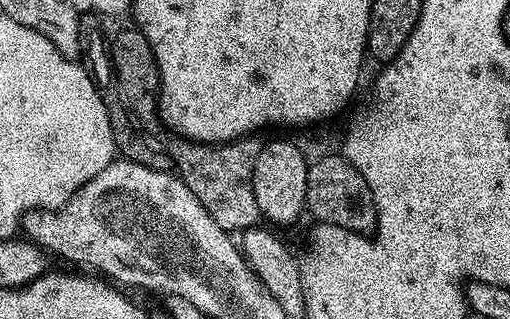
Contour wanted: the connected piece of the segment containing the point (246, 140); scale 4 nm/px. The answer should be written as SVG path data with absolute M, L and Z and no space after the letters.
M253 136L237 138L234 142L218 142L209 148L197 148L193 154L193 162L197 165L197 174L184 175L187 188L195 192L199 204L207 208L207 212L223 229L230 232L248 230L250 226L262 221L259 204L255 204L253 191L253 173L255 160L259 156L262 143Z

